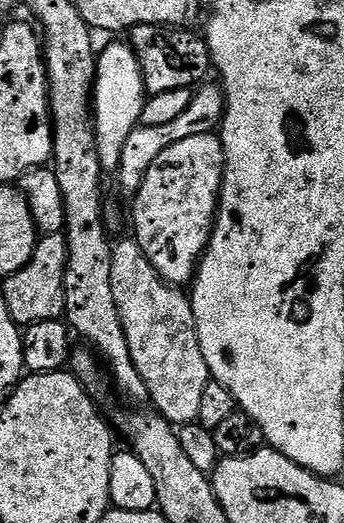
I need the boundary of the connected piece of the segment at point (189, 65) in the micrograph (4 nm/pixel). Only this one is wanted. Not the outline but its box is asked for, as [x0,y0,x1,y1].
[129,25,213,96]

